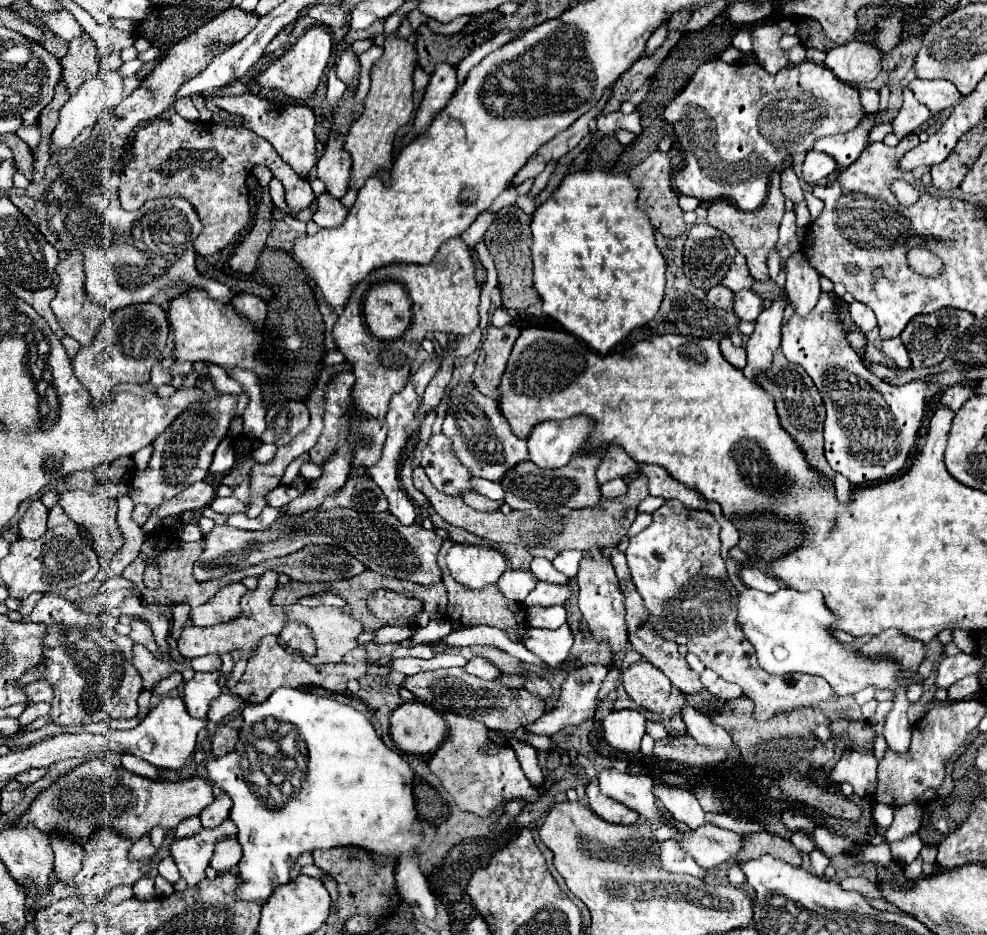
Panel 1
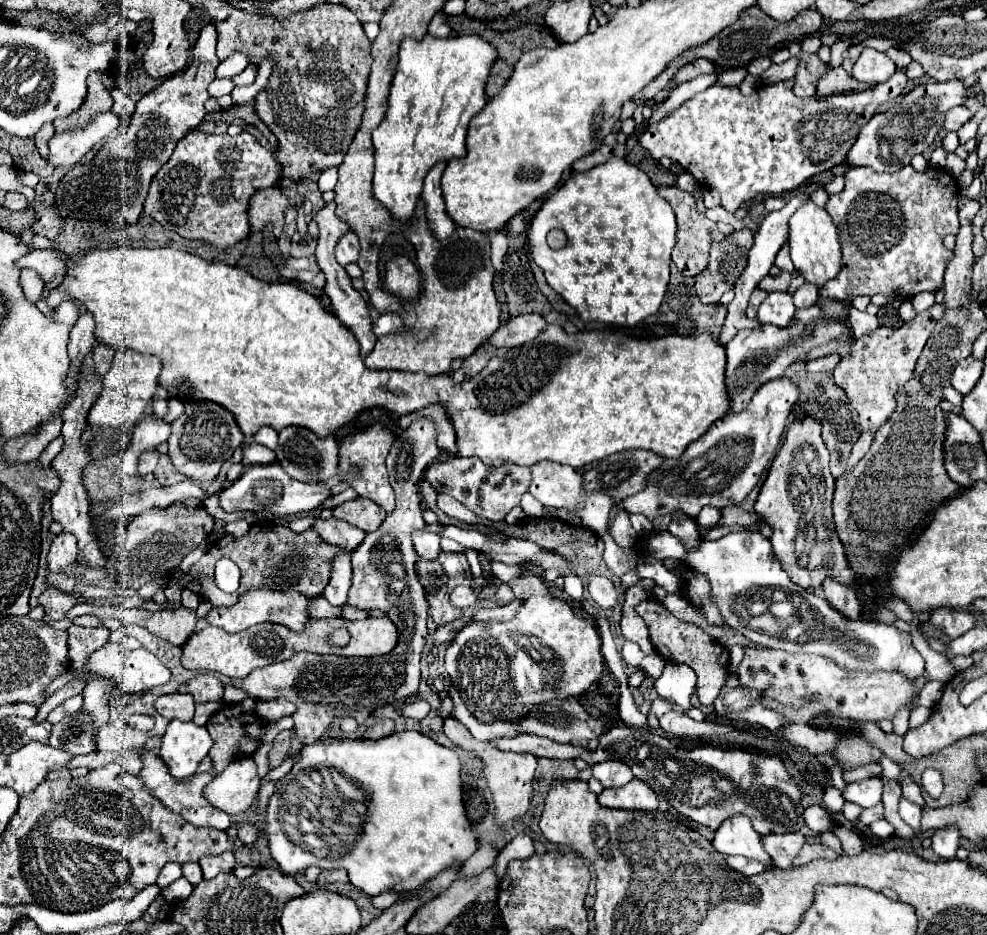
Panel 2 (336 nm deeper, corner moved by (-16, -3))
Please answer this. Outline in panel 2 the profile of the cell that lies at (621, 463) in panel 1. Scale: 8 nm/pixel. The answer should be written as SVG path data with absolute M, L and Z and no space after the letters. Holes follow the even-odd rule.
M786 376L762 384L742 412L726 414L716 420L716 424L712 424L700 440L686 448L684 456L678 460L664 460L660 468L648 474L644 490L628 496L624 506L630 512L640 512L654 522L654 518L674 510L682 510L690 518L698 518L704 506L726 508L740 504L758 484L768 460L778 448L788 416L798 398L798 386Z

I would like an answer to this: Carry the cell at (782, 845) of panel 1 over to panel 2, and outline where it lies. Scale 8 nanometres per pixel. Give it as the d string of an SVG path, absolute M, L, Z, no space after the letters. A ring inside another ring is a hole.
M806 842L802 848L800 848L800 852L798 852L798 856L794 858L794 866L806 866L808 862L812 862L812 860L818 860L818 858L824 858L824 860L834 860L838 854L832 850L832 848L828 848L828 846L824 846L824 844L818 844L818 842Z

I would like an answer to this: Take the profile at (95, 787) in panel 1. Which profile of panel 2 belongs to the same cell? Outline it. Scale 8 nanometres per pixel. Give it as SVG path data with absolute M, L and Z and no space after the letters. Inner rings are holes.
M240 758L224 772L214 776L212 784L204 788L204 798L218 810L234 816L246 812L256 800L260 788L260 776L252 758Z

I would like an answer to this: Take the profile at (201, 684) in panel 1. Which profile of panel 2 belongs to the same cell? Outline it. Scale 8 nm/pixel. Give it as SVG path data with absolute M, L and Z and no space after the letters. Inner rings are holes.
M168 694L160 696L156 702L158 712L168 720L192 720L194 716L194 698L188 694Z

